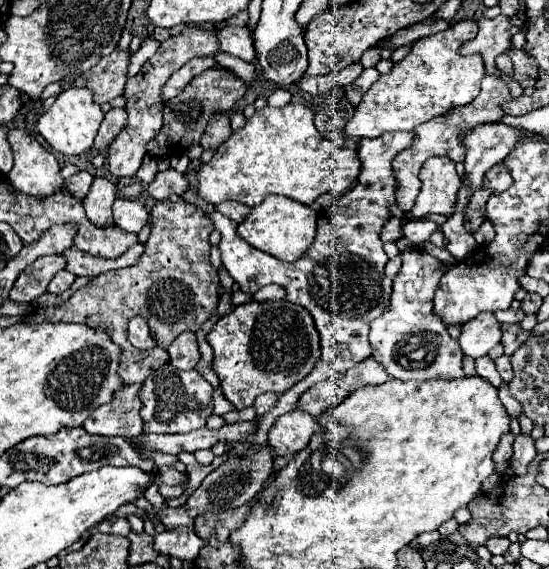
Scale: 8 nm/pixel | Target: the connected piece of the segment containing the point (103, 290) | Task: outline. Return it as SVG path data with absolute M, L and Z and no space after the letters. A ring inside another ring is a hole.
M158 202L152 208L152 234L146 242L146 250L140 258L138 264L130 266L130 268L120 268L120 270L108 270L104 274L98 274L96 278L92 278L86 286L82 286L78 292L74 292L70 296L70 300L66 300L60 306L54 308L36 308L32 310L32 314L26 318L26 322L82 322L88 324L90 328L96 330L106 330L110 334L110 338L124 350L122 354L122 362L120 362L120 378L124 380L124 384L142 384L150 372L162 368L168 362L168 346L170 342L174 342L174 338L186 330L198 332L204 322L208 322L212 318L212 314L216 312L218 300L220 300L220 280L218 280L218 272L210 262L210 232L214 230L210 218L194 204L190 202ZM134 316L142 316L148 320L148 328L154 334L154 342L156 346L152 350L138 350L128 342L128 322Z

